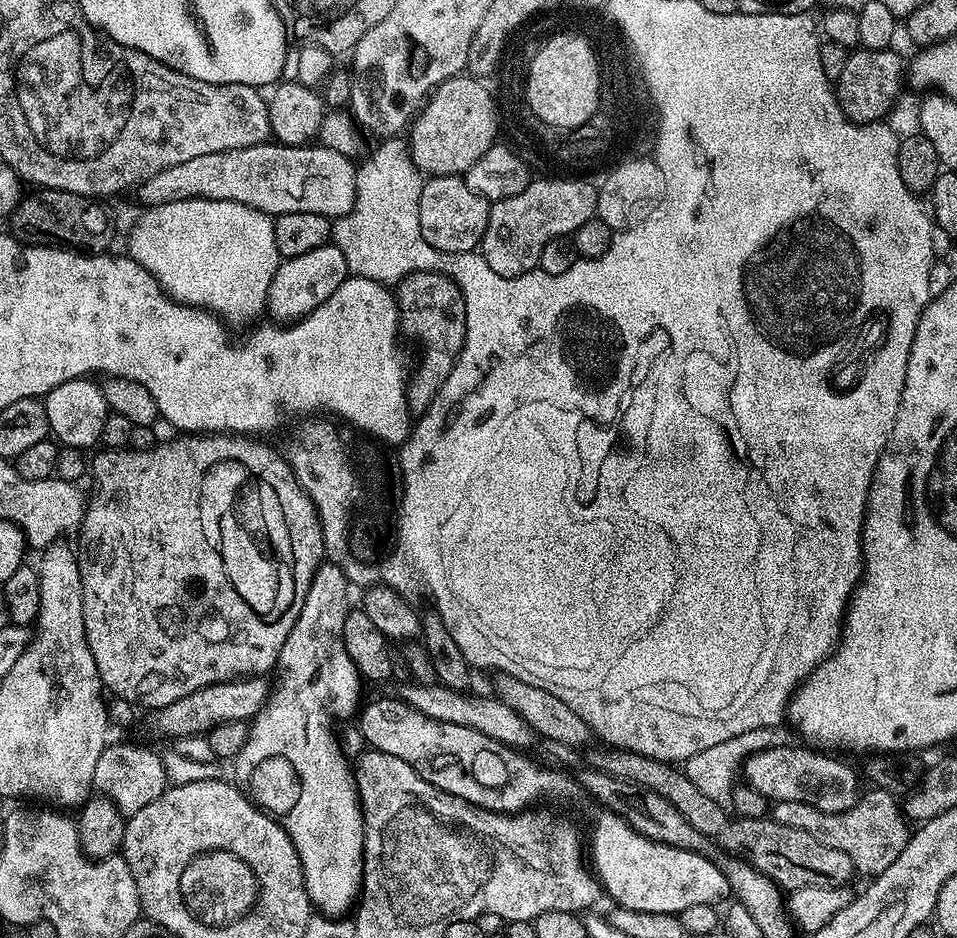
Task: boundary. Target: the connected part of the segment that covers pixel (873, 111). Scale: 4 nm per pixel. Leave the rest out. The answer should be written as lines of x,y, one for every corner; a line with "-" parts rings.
860,48
853,51
842,70
842,78
834,81
836,96
845,116
849,116
856,124
875,124
883,121
887,117
884,115
895,106
904,84
906,88
906,60
892,48

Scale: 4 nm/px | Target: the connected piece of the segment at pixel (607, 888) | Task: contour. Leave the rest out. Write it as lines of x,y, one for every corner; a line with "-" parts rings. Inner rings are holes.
607,810
598,811
596,817
592,820
592,833
586,836
586,852
590,857
590,871
593,876
600,882
603,895
609,896
613,901
613,905
625,908
626,910
646,910
650,914
678,914
682,910
686,910
686,906
698,906
699,904
716,904
724,895
729,895
730,889
728,880
724,876
724,871
720,868
719,863
714,859
711,860
711,855
702,852
691,852
685,848
672,846
670,844
663,844
657,840
646,838
642,834
638,834
630,825
628,825
621,816
615,816
613,812

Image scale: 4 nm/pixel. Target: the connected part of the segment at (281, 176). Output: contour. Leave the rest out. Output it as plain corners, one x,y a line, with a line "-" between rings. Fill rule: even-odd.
269,142
255,144
238,150
226,150
218,154
202,154
202,158
190,158
190,162
178,162
154,178
146,178
138,189
144,206
155,206
175,200
233,200
251,208
257,208
270,217
282,214
322,214
329,218
339,218
348,213
356,201
356,169
351,159
333,148
323,146
297,146

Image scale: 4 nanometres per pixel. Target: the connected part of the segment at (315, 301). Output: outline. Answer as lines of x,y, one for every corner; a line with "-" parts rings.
331,242
307,254
287,257
271,278
265,303
267,315
270,314
273,321
282,324
295,322
330,298
349,275
342,250

